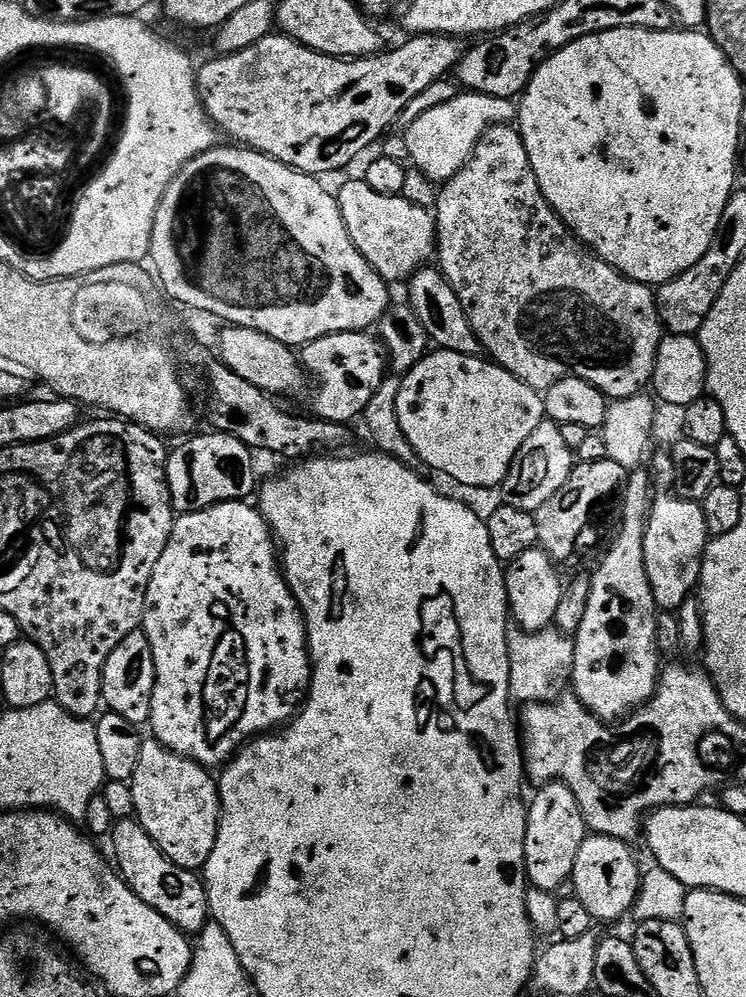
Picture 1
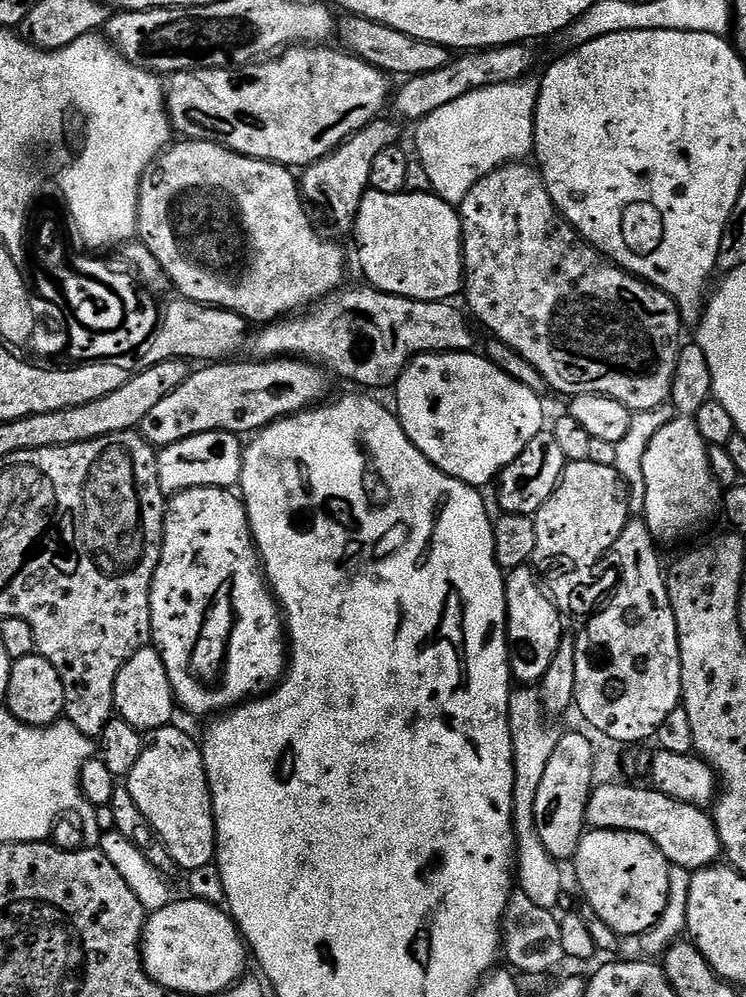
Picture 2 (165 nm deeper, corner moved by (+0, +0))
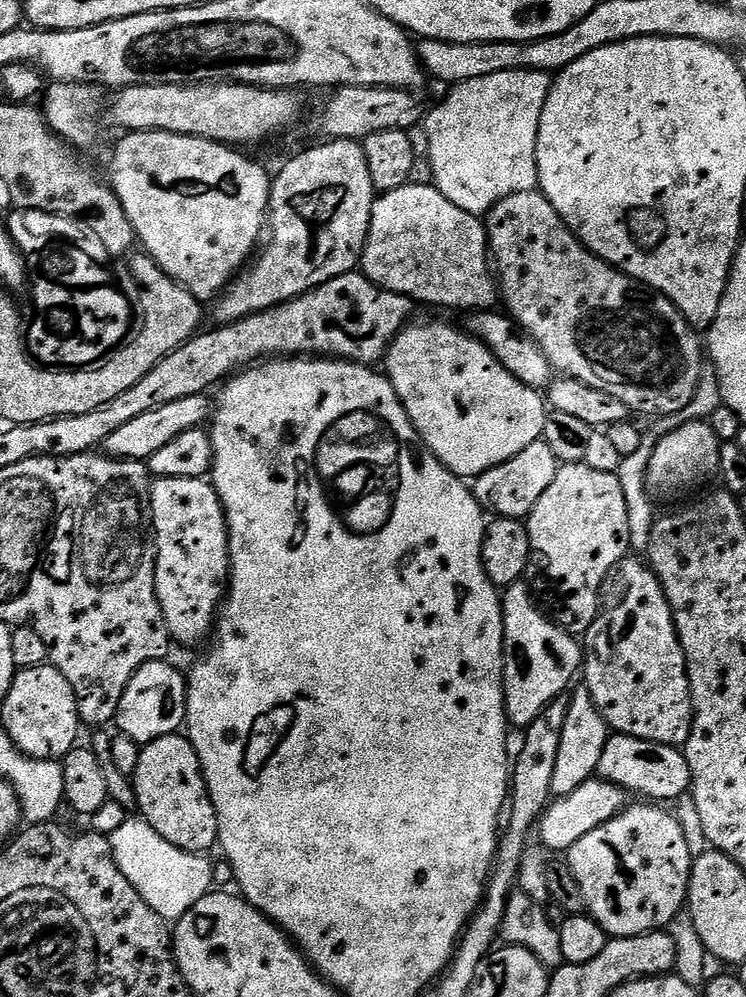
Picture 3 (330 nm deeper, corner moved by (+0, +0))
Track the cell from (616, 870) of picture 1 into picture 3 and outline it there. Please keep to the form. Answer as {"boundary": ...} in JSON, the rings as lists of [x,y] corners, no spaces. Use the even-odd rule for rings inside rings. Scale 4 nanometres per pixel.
{"boundary":[[[638,802],[640,804],[629,806],[624,811],[619,812],[614,819],[606,822],[602,826],[598,826],[598,830],[590,830],[590,834],[586,834],[586,838],[578,838],[578,842],[574,842],[574,846],[569,848],[566,853],[566,863],[568,869],[574,874],[574,878],[578,878],[578,886],[582,886],[582,894],[584,895],[584,903],[587,911],[592,919],[597,920],[603,926],[604,931],[609,937],[617,936],[641,936],[647,932],[659,932],[667,929],[677,916],[685,911],[688,903],[688,883],[690,882],[690,874],[692,873],[692,861],[694,859],[694,851],[688,845],[688,836],[684,833],[684,828],[667,812],[667,807],[657,806],[652,802]]]}

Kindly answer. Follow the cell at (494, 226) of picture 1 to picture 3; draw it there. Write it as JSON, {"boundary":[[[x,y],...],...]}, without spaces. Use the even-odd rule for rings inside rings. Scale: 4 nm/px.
{"boundary":[[[539,190],[510,194],[510,198],[502,198],[502,202],[498,202],[489,210],[486,217],[486,227],[490,256],[494,261],[495,275],[498,277],[498,292],[502,297],[502,304],[505,304],[503,307],[506,309],[507,315],[511,316],[528,333],[531,340],[539,346],[542,354],[546,354],[546,358],[552,363],[552,367],[557,373],[582,382],[586,386],[594,386],[594,390],[602,390],[606,394],[611,394],[633,413],[645,412],[646,415],[652,416],[651,418],[659,418],[661,416],[675,416],[685,411],[683,408],[696,396],[696,387],[700,384],[700,371],[703,370],[704,364],[706,368],[706,352],[702,347],[701,337],[700,340],[696,337],[699,336],[697,329],[689,326],[684,315],[665,296],[645,290],[631,276],[627,276],[614,265],[607,264],[601,256],[596,256],[588,251],[580,243],[579,238],[566,226],[566,222],[558,214],[558,210],[554,210],[554,206]]]}

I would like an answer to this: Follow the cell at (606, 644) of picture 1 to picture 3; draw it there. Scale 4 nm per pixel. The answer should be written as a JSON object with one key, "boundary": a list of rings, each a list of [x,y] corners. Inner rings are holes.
{"boundary":[[[643,563],[630,564],[627,565],[628,593],[624,601],[608,613],[605,611],[597,615],[583,637],[582,644],[586,651],[582,656],[582,684],[590,698],[594,698],[594,706],[598,706],[613,733],[682,746],[690,738],[692,729],[692,691],[688,685],[688,667],[676,633],[676,623],[666,594],[651,567]]]}

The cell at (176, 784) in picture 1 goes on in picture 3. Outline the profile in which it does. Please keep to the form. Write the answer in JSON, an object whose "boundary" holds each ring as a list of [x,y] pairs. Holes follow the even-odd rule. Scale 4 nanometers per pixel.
{"boundary":[[[187,735],[163,736],[154,742],[143,745],[138,758],[134,787],[136,790],[136,808],[139,815],[150,826],[154,826],[154,830],[158,830],[158,834],[162,834],[162,838],[166,838],[166,842],[170,842],[187,852],[201,854],[211,853],[211,848],[217,847],[218,818],[204,781],[204,771],[200,765],[200,759],[194,746],[188,741]]]}

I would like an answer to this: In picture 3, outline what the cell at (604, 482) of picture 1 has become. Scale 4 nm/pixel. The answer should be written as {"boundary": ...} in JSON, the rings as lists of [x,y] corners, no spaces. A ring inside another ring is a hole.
{"boundary":[[[566,464],[556,472],[554,482],[534,506],[526,518],[528,537],[532,551],[544,563],[544,572],[552,583],[552,600],[560,612],[574,619],[566,624],[567,631],[580,638],[587,633],[588,627],[596,621],[600,608],[600,587],[612,572],[615,564],[625,563],[624,555],[629,555],[630,518],[626,518],[626,498],[622,495],[622,482],[616,472],[603,472],[592,469],[590,465]]]}

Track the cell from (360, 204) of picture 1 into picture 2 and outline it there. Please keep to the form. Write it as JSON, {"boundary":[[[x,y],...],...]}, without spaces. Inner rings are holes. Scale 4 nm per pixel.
{"boundary":[[[367,191],[360,200],[354,237],[356,252],[360,255],[360,268],[369,285],[395,296],[411,300],[451,301],[459,297],[464,286],[464,239],[459,211],[442,197],[431,191],[414,193],[402,191],[398,194],[382,194]]]}

